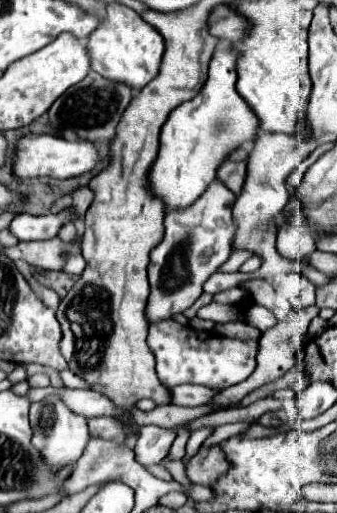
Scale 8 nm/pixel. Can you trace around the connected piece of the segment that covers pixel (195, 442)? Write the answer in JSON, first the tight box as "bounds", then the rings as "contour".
{"bounds":[187,427,213,457],"contour":[[[201,427],[201,429],[195,429],[189,437],[189,443],[187,443],[187,457],[191,457],[195,453],[195,449],[199,449],[203,445],[203,441],[209,437],[209,433],[213,433],[213,427]]]}

